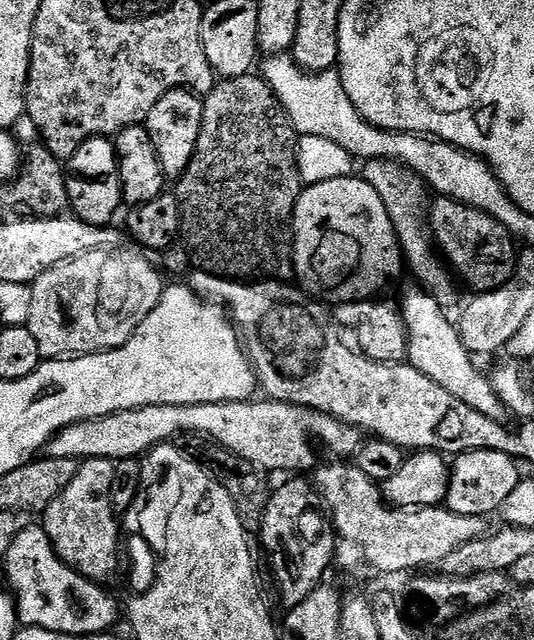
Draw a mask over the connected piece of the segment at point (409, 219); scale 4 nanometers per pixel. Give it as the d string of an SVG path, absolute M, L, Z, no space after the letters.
M385 158L369 160L363 165L363 168L362 178L378 191L379 197L382 198L383 205L390 214L395 234L399 239L401 251L404 253L405 263L418 278L417 283L445 310L452 309L451 307L458 300L458 294L450 276L451 271L443 264L441 257L434 249L433 239L428 233L426 204L424 208L424 192L426 193L424 182L412 169L408 169L395 160Z

